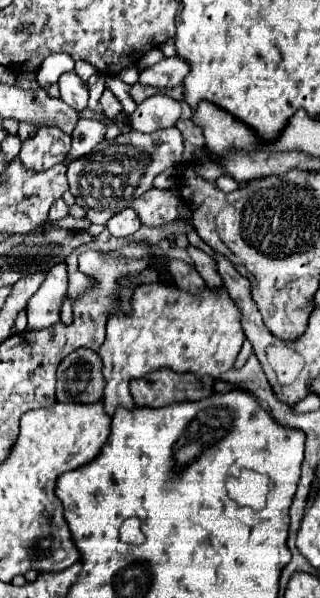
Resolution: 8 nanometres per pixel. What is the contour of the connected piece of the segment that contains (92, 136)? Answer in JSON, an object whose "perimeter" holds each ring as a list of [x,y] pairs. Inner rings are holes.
{"perimeter":[[[89,118],[79,120],[73,130],[73,146],[69,150],[67,162],[89,154],[89,150],[93,150],[93,146],[97,146],[103,138],[105,138],[105,128],[101,122],[89,120]]]}

